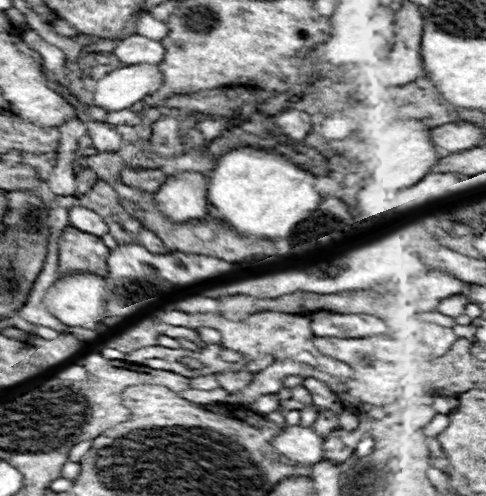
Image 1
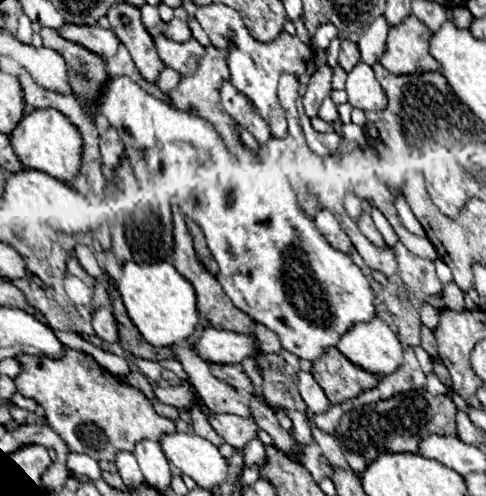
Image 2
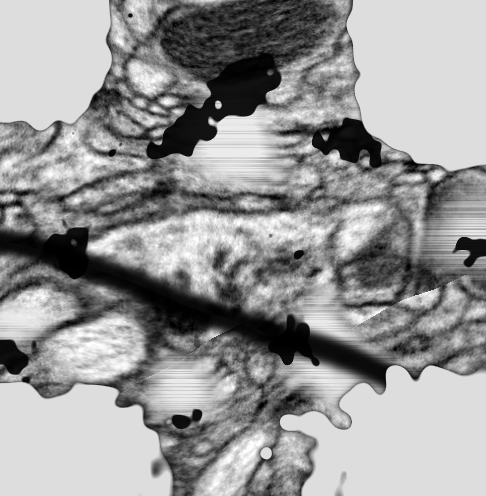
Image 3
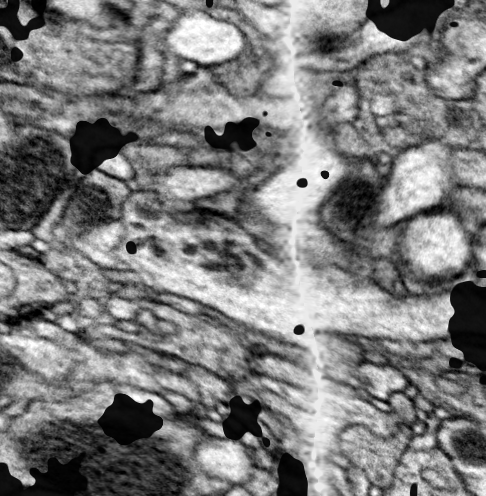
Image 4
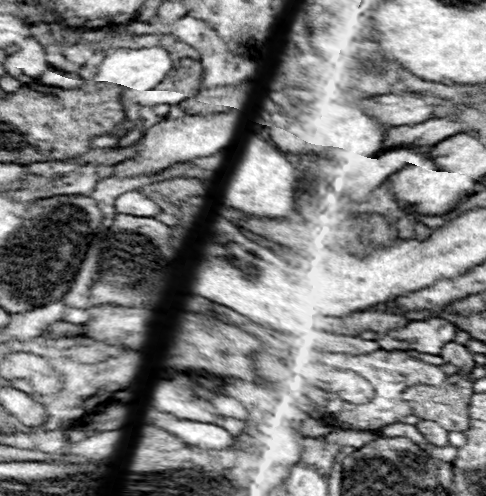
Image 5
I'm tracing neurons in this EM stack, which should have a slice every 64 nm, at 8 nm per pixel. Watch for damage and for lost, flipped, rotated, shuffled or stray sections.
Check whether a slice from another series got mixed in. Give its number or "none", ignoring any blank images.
none

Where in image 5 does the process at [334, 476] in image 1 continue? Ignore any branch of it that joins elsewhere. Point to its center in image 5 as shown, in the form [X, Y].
[307, 490]

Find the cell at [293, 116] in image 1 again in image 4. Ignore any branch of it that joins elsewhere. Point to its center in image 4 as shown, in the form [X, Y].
[343, 106]

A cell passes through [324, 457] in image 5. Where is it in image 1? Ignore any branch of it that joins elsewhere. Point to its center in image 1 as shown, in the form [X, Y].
[335, 448]

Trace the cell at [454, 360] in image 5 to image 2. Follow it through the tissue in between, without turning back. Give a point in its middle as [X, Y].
[177, 28]

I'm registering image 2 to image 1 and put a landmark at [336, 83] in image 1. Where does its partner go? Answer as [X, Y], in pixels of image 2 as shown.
[49, 315]

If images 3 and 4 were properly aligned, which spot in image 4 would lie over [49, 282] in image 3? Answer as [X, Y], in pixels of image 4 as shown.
[414, 267]

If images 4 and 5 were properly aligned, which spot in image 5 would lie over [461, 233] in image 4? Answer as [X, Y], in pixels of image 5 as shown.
[418, 155]

